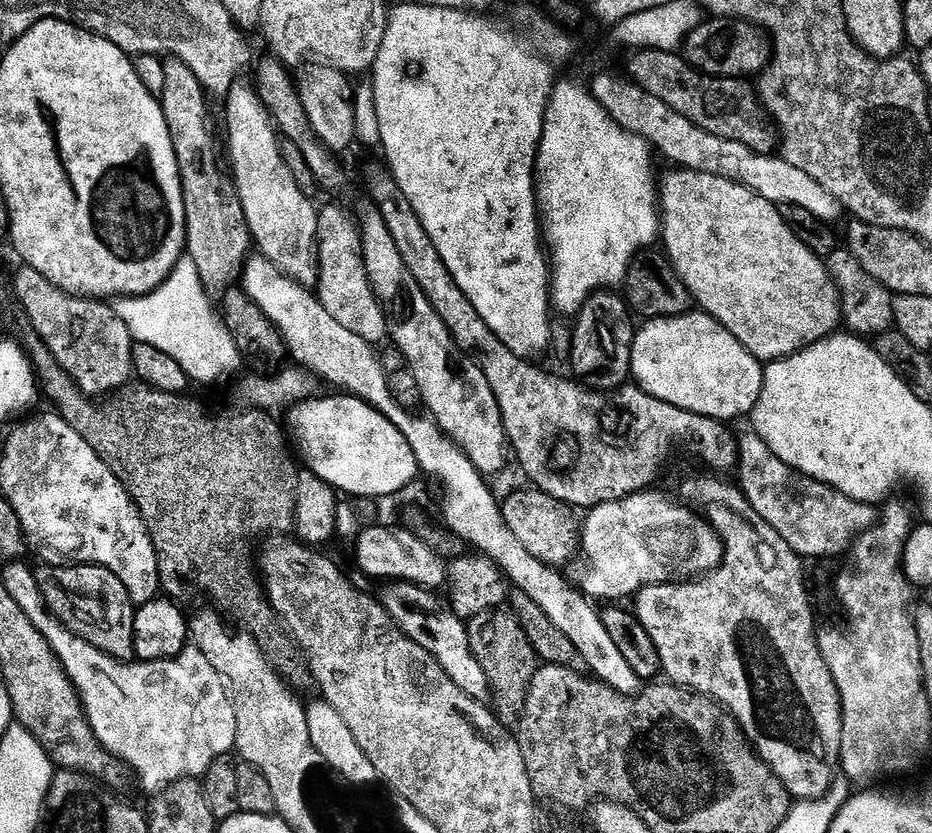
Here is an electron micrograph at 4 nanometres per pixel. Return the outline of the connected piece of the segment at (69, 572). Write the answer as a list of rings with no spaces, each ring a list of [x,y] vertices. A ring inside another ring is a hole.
[[[73,563],[68,567],[60,572],[61,592],[50,596],[52,612],[78,638],[118,661],[131,661],[134,656],[136,608],[126,586],[102,565]]]

